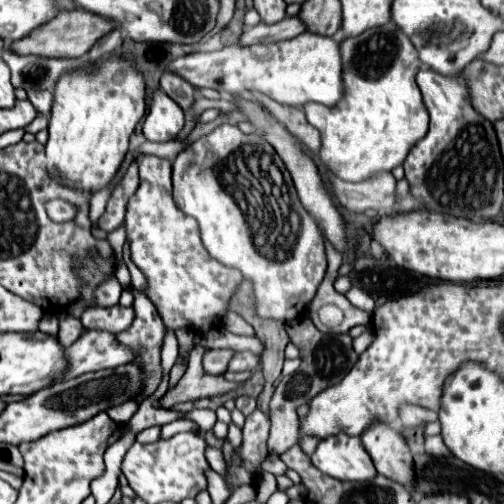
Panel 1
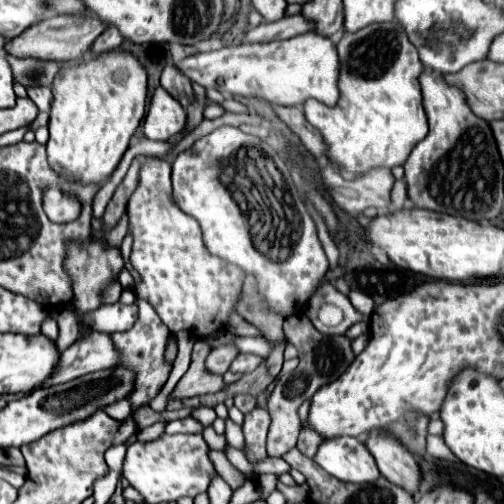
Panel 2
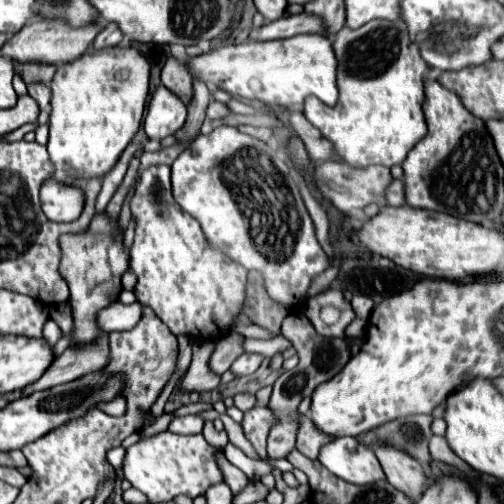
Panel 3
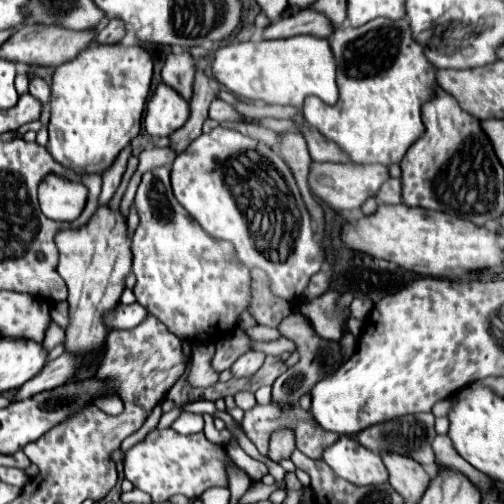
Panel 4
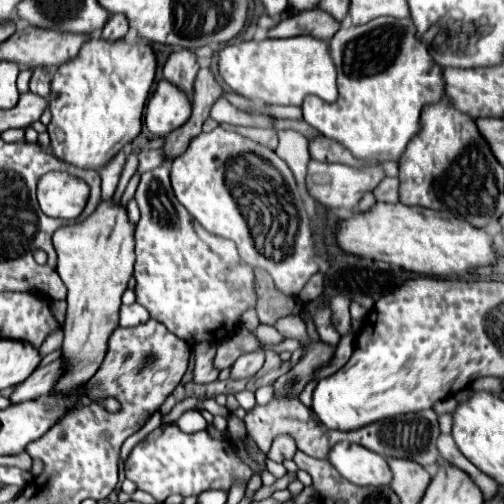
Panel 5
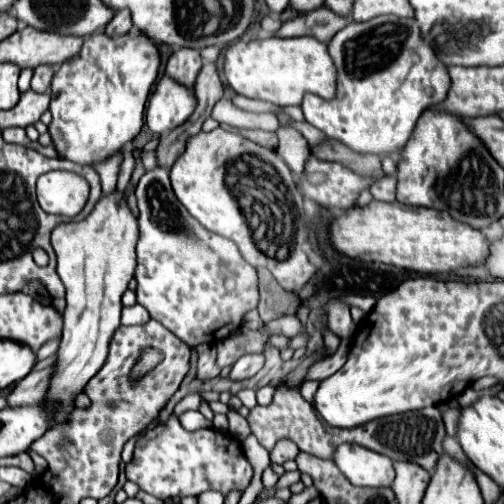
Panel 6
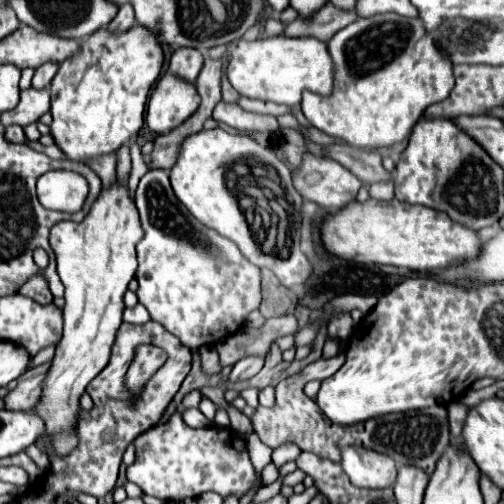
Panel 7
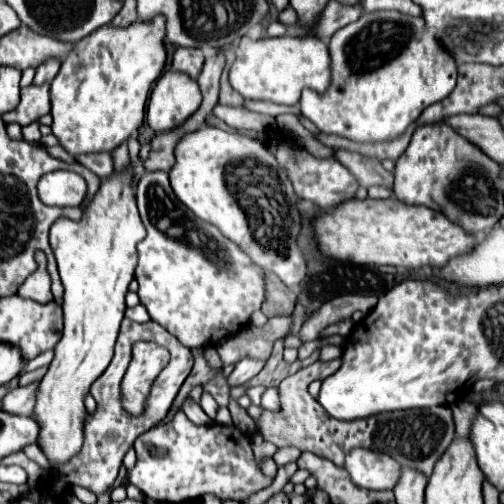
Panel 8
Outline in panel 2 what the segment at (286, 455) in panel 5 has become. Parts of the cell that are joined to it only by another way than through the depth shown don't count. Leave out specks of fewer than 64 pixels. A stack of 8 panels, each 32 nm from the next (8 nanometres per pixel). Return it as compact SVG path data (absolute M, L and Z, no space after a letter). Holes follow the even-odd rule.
M304 314L286 318L284 334L286 334L286 340L292 346L296 346L296 350L300 354L300 364L294 372L282 374L277 379L268 399L267 409L271 416L271 424L267 436L267 453L268 456L278 456L278 458L296 446L296 440L298 440L302 427L298 406L304 400L310 400L320 386L336 380L354 360L354 352L350 348L348 336L324 336L312 326L312 322Z

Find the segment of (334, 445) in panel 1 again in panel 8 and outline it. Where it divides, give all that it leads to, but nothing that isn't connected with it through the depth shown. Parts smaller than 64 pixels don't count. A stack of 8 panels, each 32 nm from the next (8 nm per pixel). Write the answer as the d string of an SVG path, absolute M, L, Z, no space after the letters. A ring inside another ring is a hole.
M366 448L348 452L344 468L356 486L368 490L392 490L402 470L402 466L396 464L392 456Z

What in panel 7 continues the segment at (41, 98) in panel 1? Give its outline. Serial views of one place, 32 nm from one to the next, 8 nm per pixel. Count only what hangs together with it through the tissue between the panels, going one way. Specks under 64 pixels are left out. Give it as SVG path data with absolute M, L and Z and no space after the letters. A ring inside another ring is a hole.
M42 64L42 66L38 66L36 74L32 78L32 86L34 88L46 88L46 86L50 86L52 78L56 76L56 72L58 72L58 64Z

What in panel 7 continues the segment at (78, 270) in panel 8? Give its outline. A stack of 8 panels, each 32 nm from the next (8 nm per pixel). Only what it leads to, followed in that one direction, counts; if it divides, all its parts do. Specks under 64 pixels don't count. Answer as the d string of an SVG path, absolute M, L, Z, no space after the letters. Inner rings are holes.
M114 182L100 190L100 196L94 200L92 208L84 216L82 222L62 220L52 226L50 230L50 246L58 260L58 274L66 288L64 294L64 334L62 340L56 344L56 354L52 360L52 366L46 374L42 396L36 404L36 412L40 412L44 420L44 436L50 438L50 450L54 456L68 456L68 452L78 448L78 436L76 436L76 424L80 414L80 396L86 392L86 386L106 368L112 344L116 338L116 332L122 324L122 312L124 312L124 292L128 290L130 280L136 272L136 244L142 240L144 230L138 218L138 210L134 206L134 200L130 198L130 190L126 184Z

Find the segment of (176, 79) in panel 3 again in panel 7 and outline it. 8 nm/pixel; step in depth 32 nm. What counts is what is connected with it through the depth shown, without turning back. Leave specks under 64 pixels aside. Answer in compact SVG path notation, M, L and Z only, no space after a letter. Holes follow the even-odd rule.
M178 48L172 58L170 58L170 72L176 76L186 78L188 82L194 82L196 76L200 74L200 68L204 64L204 56L200 50L194 48Z

